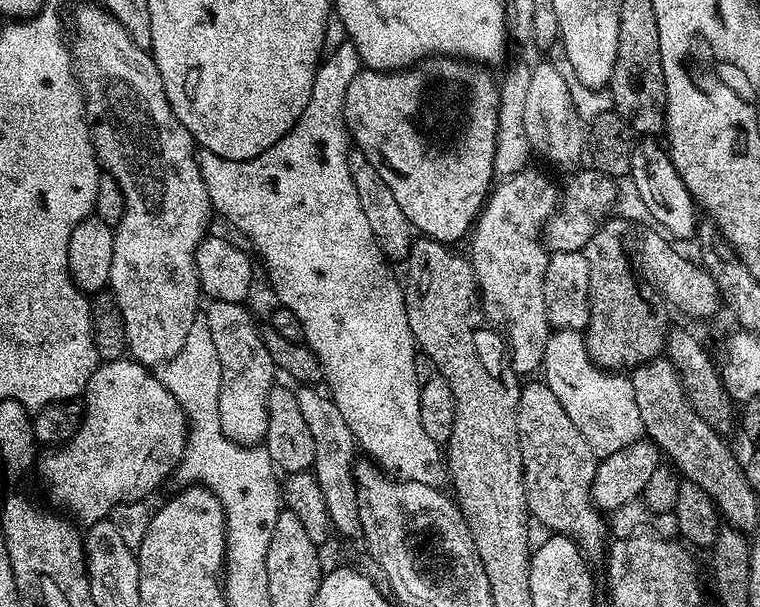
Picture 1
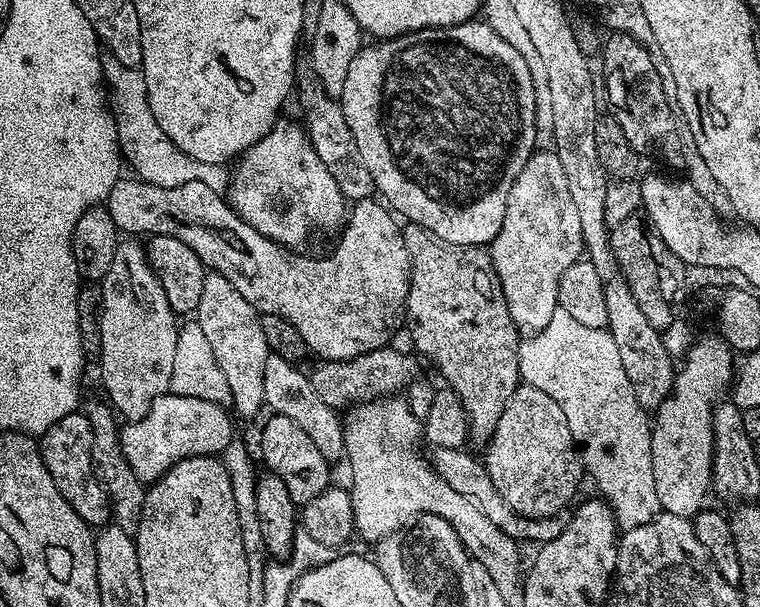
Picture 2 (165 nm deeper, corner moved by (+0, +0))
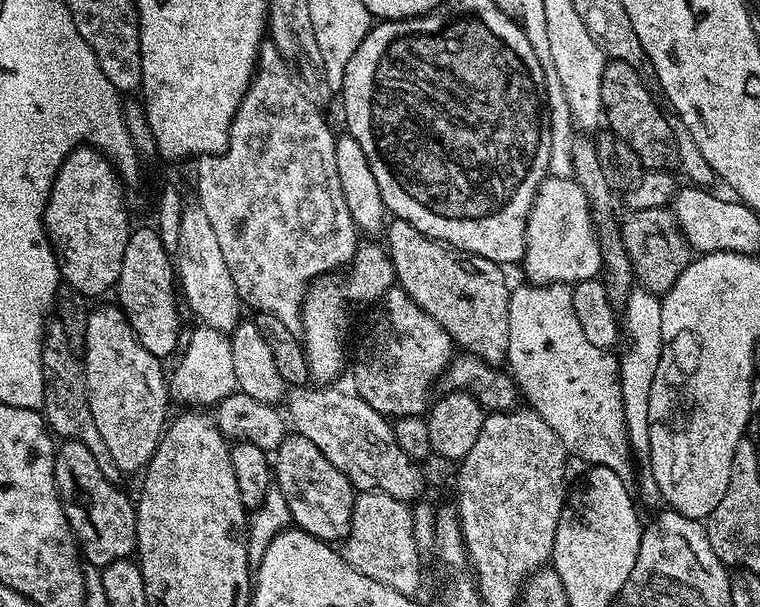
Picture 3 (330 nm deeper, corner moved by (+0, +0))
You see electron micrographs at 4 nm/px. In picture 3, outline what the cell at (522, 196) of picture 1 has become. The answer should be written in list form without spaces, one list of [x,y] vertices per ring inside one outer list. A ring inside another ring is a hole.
[[[545,176],[543,182],[538,186],[536,191],[536,197],[532,202],[532,209],[528,215],[528,225],[526,226],[526,246],[524,247],[524,258],[522,261],[522,269],[528,275],[526,278],[528,284],[566,284],[569,286],[575,286],[583,282],[583,280],[594,280],[601,275],[604,267],[604,249],[600,243],[600,237],[598,235],[598,224],[594,219],[594,213],[592,207],[588,204],[586,194],[582,190],[582,186],[578,186],[575,179],[567,178],[564,176]]]

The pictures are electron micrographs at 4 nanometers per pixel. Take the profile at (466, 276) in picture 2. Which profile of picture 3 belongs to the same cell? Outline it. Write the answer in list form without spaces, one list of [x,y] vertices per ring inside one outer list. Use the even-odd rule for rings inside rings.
[[[393,219],[387,225],[387,232],[386,251],[392,257],[392,268],[396,271],[395,283],[426,314],[433,316],[457,349],[477,356],[487,364],[503,365],[510,346],[510,284],[504,281],[505,269],[493,260],[461,254],[431,240],[405,220]]]

